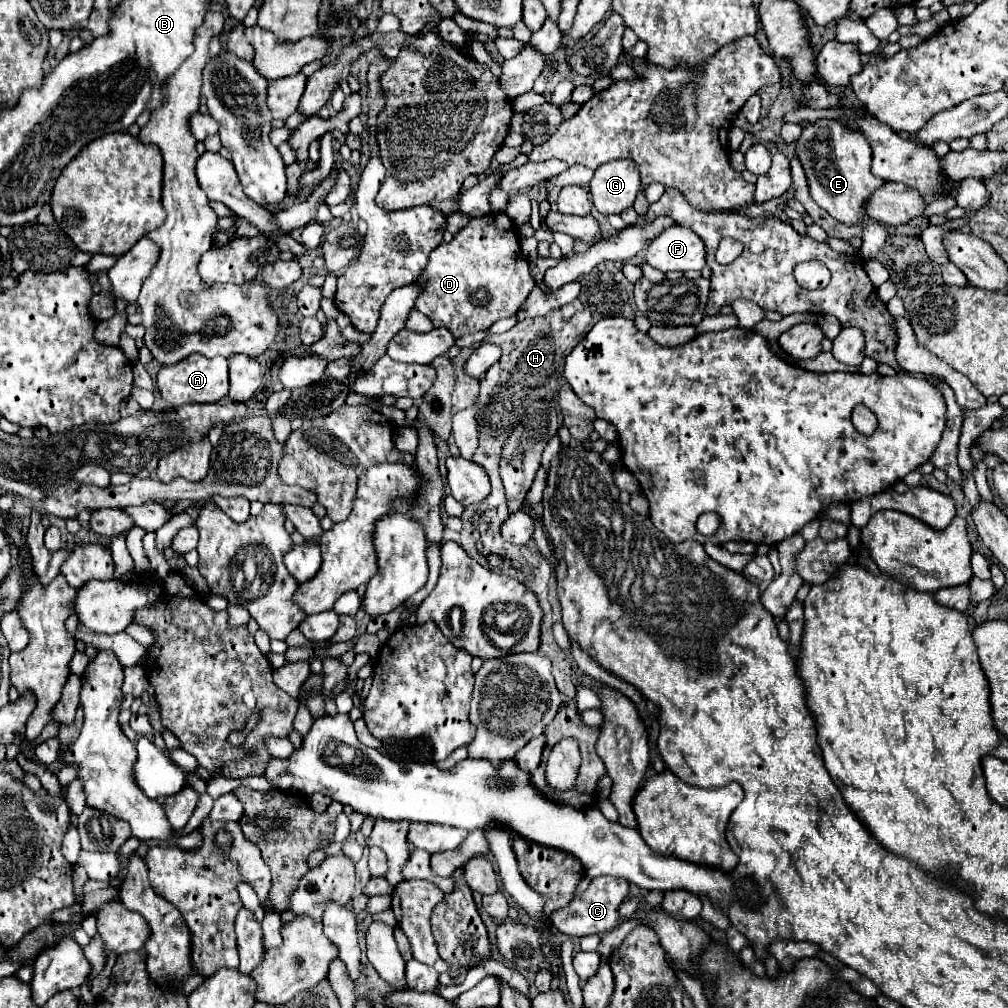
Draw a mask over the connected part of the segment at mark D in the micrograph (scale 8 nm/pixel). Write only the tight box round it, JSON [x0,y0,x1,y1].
[415,212,535,338]

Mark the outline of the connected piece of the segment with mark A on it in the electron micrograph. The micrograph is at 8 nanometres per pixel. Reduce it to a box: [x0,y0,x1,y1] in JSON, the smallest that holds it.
[157,354,229,406]

